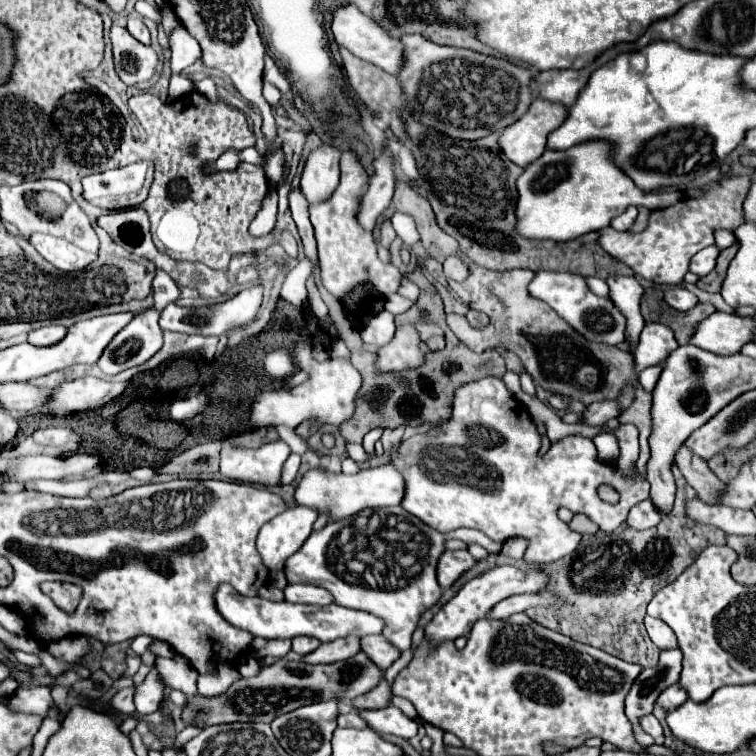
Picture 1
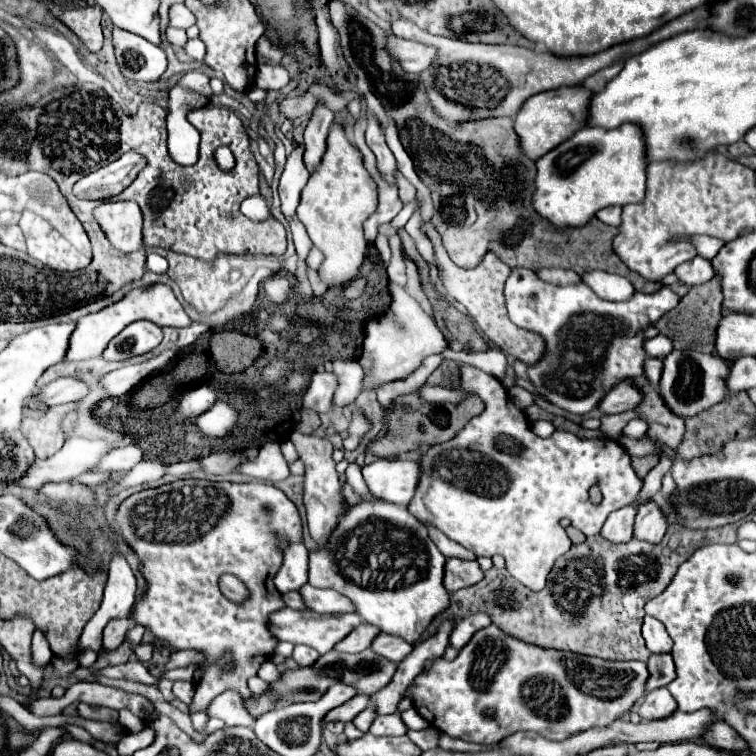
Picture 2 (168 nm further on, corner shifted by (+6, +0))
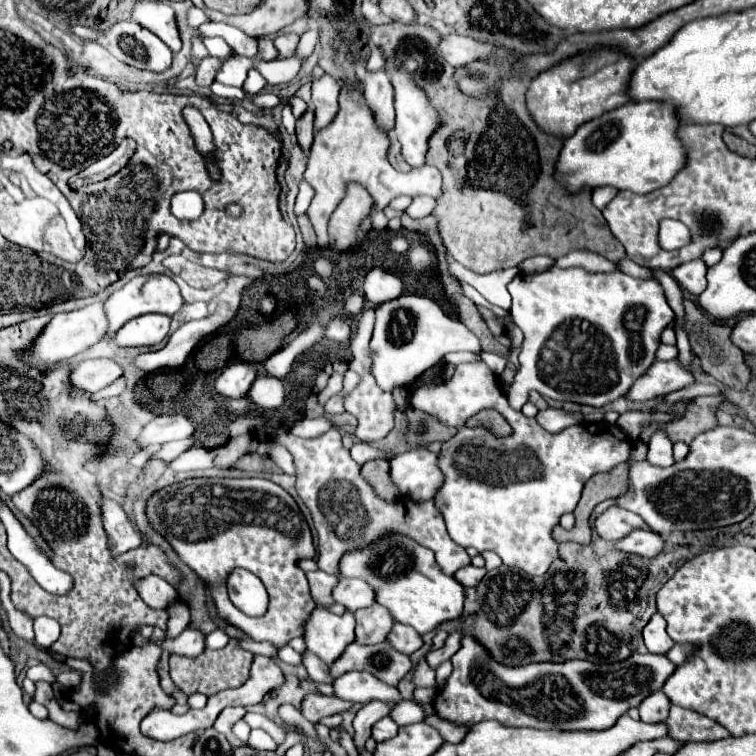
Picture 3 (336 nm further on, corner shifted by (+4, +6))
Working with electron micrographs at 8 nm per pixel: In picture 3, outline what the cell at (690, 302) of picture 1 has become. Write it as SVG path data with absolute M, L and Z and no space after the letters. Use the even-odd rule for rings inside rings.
M551 267L535 275L519 273L509 283L509 293L513 297L513 307L509 311L511 319L525 335L519 353L519 371L507 395L515 411L521 411L529 391L537 391L555 401L573 401L591 407L599 407L599 397L627 393L655 361L655 351L661 345L661 331L675 319L659 281L635 279L621 271L589 273L583 267Z

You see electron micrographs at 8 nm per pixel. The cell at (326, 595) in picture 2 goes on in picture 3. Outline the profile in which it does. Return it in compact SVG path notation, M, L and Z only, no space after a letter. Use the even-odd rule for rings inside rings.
M341 579L337 587L333 589L333 597L337 603L345 605L349 611L357 611L361 607L349 607L349 605L373 605L375 603L375 589L363 579Z

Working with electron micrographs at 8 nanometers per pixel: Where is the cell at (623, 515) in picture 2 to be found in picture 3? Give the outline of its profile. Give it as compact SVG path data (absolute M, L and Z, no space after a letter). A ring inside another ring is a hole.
M609 507L601 517L595 519L595 531L605 541L619 541L633 529L649 529L649 525L639 515L621 507Z

